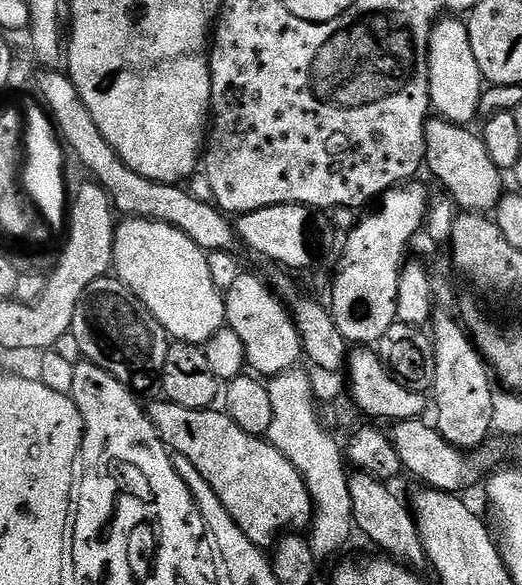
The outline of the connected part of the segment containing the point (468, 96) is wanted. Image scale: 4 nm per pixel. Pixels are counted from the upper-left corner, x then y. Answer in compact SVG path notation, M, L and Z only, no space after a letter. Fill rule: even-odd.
M463 28L444 30L433 55L431 83L431 96L435 99L438 117L453 126L466 130L476 129L484 119L481 107L488 87L489 83L485 72L481 72L481 60L477 60L477 48L473 48L470 33Z

